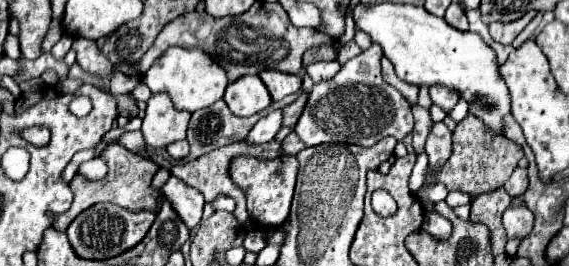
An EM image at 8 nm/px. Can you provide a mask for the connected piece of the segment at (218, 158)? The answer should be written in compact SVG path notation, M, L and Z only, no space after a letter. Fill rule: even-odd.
M243 140L243 142L235 142L235 144L231 144L231 146L223 146L223 148L219 148L219 150L213 150L211 154L205 154L203 158L175 164L175 166L171 168L171 174L177 176L179 180L183 180L187 186L197 188L197 190L205 196L207 202L213 202L219 194L231 196L231 198L237 202L237 208L235 208L233 212L235 218L237 218L241 224L249 224L246 198L243 196L243 192L241 192L241 190L231 182L231 178L229 178L229 162L231 162L231 158L235 158L235 156L239 156L239 154L253 154L253 156L257 156L259 159L273 160L273 158L279 158L279 156L281 156L281 142L271 140L271 142L263 144L263 146L251 146L251 144L245 142L245 140Z

